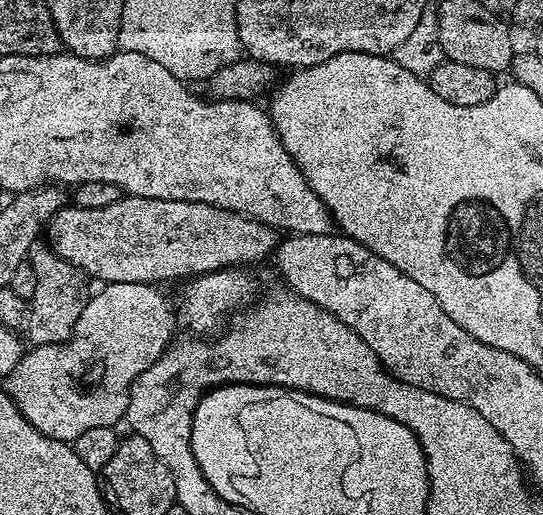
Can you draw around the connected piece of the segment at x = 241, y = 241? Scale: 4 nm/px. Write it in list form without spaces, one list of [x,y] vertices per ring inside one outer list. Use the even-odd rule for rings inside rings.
[[[124,195],[103,209],[61,208],[50,222],[51,246],[85,276],[106,283],[165,285],[170,279],[209,275],[226,267],[256,263],[273,254],[278,232],[249,215],[198,201],[166,201]]]

